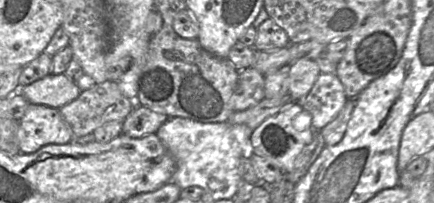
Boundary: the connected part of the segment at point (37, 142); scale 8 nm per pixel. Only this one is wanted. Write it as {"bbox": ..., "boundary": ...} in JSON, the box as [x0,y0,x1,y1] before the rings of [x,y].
{"bbox":[18,103,74,154],"boundary":[[[30,103],[18,122],[18,145],[23,154],[34,153],[49,144],[67,144],[74,139],[59,109]]]}

